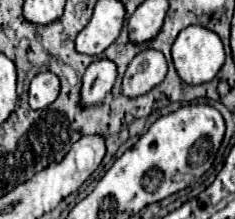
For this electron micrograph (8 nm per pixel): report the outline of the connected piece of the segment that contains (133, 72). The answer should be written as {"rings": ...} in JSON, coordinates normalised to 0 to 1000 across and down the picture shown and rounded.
{"rings":[[[617,228],[583,247],[557,292],[540,301],[540,329],[523,347],[523,438],[583,447],[651,411],[668,384],[694,374],[711,338],[711,283],[702,256],[668,228]]]}

